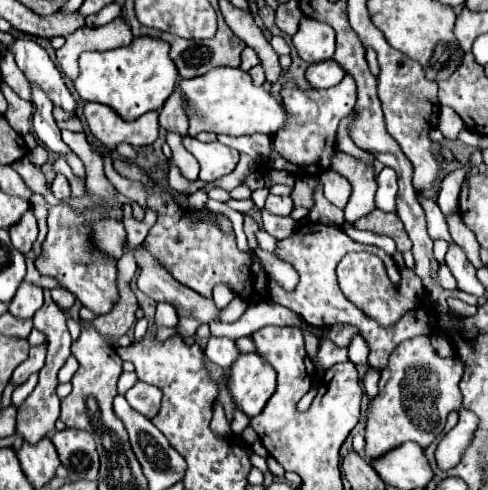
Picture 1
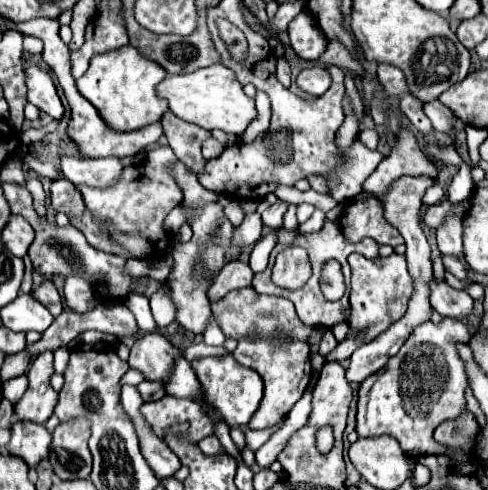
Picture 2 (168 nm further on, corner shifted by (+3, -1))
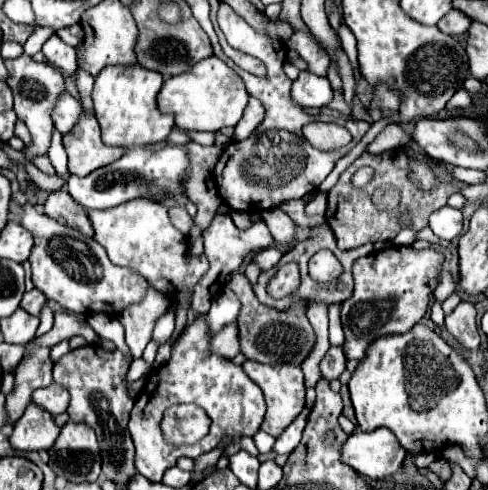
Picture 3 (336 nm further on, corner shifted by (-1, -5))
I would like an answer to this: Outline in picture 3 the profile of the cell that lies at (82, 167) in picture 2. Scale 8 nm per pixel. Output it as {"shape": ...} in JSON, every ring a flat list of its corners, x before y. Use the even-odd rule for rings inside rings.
{"shape":[[165,145,155,151,147,151,143,147,131,147,121,159,89,173,87,177,69,177,67,191,85,209,109,209,127,203,129,199,145,197,165,205,167,209,185,207,187,213,195,217,197,207,183,193,183,179,187,177,189,167,191,165,187,149,181,145]]}

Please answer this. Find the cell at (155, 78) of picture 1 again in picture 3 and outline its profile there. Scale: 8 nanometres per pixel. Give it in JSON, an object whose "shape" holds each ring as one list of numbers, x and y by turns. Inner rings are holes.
{"shape":[[113,65,105,67,95,77,93,101,95,115,101,125,101,139,105,145,117,147,133,147,133,145,153,145,161,143,169,137,175,127,173,115,163,115,157,109,157,93,163,85,163,77,157,71,149,71,141,65]]}

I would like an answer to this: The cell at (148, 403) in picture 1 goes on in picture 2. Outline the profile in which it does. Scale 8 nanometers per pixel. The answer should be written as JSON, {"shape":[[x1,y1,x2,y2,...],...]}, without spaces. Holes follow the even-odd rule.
{"shape":[[143,381,143,383,139,383,137,385,137,389,139,389,139,393,141,393,141,397,143,397,143,401,145,403,151,403,151,401,155,401,155,399,163,399,167,393,165,393,165,387,161,385,161,383,149,383,149,381]]}

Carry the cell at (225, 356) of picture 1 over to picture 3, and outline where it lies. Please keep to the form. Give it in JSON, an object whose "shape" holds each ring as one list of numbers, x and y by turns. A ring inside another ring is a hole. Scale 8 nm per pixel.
{"shape":[[223,289,217,299,213,299,213,305,207,313,207,321,209,321,209,327,211,327,211,333,215,335,219,329,223,329,227,323,235,321,237,315,239,315,239,309,241,309,241,303,237,299,237,295,231,291,231,289]]}

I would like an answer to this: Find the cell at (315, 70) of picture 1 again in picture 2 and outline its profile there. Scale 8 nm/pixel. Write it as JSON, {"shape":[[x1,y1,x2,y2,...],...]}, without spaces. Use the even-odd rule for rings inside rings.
{"shape":[[315,65,315,67,309,67,309,69,303,69,297,77,297,87,313,97,319,97,323,95,329,87,331,87,331,75,325,67,321,65]]}

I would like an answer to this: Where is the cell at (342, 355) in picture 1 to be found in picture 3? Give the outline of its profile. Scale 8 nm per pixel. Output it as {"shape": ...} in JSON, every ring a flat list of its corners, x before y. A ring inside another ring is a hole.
{"shape":[[387,247,361,257,353,267,355,291,343,303,341,321,345,329,347,359,361,359,373,339,391,333,407,333,419,323,429,307,431,293,443,271,443,255,435,249,417,251,413,247]]}

